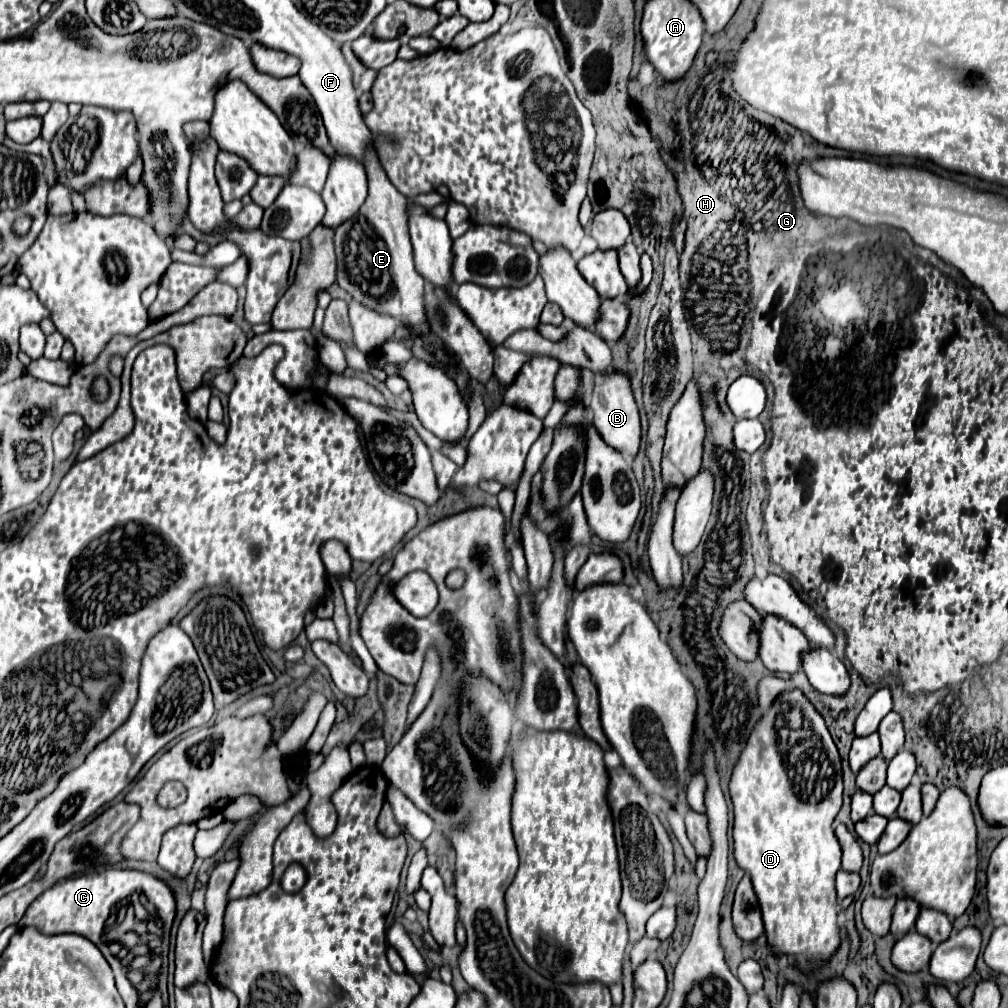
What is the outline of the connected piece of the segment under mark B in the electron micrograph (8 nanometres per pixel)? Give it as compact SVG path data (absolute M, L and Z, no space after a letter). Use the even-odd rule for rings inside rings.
M616 370L604 372L598 378L596 386L594 386L590 408L594 410L594 428L598 430L598 434L602 436L602 440L610 448L622 452L628 462L632 462L638 456L638 450L640 450L642 426L640 426L640 414L638 414L638 406L634 402L632 390L630 390L628 376L616 372Z

